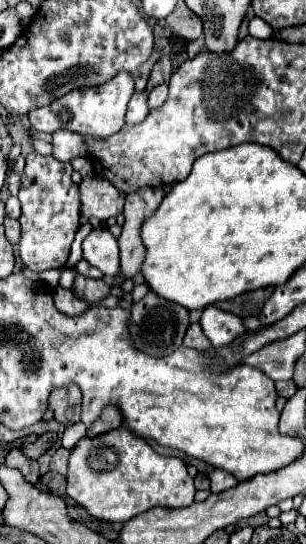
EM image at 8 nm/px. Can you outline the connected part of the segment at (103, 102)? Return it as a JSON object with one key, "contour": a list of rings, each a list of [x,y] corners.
{"contour":[[[118,73],[116,79],[100,85],[100,87],[84,87],[84,89],[70,91],[68,95],[50,103],[48,107],[32,111],[28,117],[30,117],[32,129],[36,129],[36,131],[56,133],[58,129],[70,129],[70,131],[76,131],[76,133],[86,135],[86,137],[104,139],[104,137],[110,137],[122,129],[126,107],[128,107],[132,93],[134,93],[132,75]]]}

